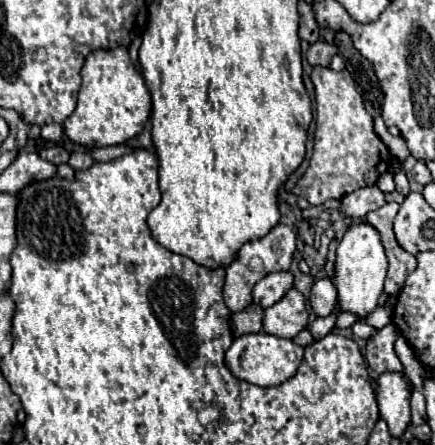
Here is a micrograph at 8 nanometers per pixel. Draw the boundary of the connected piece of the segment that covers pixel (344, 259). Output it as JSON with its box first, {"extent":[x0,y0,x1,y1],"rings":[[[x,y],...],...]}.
{"extent":[332,224,388,320],"rings":[[[352,224],[338,244],[336,262],[334,262],[332,284],[338,290],[340,310],[356,314],[358,320],[364,320],[368,314],[372,314],[378,306],[378,298],[384,288],[386,268],[388,262],[386,262],[386,254],[378,230],[374,230],[370,224]]]}

